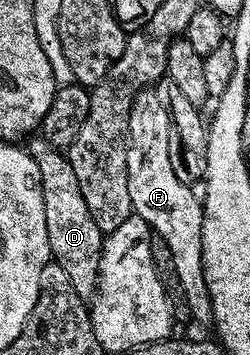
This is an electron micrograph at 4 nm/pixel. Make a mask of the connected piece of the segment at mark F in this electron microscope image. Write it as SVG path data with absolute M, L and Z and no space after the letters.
M149 87L142 90L134 99L130 107L130 123L128 124L126 155L126 171L128 172L128 190L130 191L131 212L137 217L146 219L146 223L152 228L157 238L164 240L168 253L172 256L172 269L176 272L176 281L180 284L180 293L192 312L192 317L200 325L206 327L212 325L212 304L210 303L210 291L206 287L206 275L202 263L202 219L204 207L191 184L180 181L178 175L174 175L174 167L170 167L170 147L172 146L172 118L168 116L168 107L163 96L156 94L155 88Z

